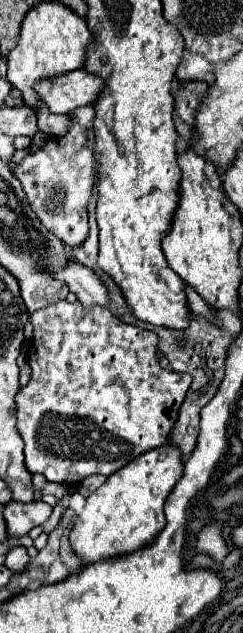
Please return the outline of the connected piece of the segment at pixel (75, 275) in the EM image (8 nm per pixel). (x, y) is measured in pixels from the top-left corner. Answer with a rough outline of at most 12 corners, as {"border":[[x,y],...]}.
{"border":[[72,260],[58,280],[86,308],[108,308],[106,284]]}

